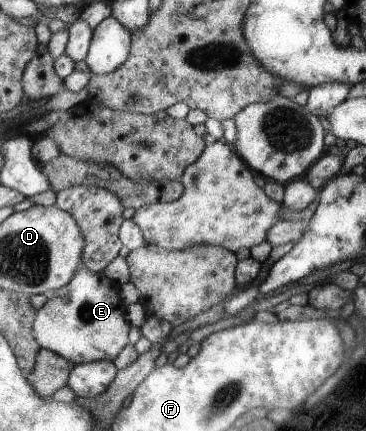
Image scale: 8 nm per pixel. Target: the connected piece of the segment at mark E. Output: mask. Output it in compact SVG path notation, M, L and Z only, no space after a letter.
M80 268L37 310L33 335L40 349L46 349L73 365L90 361L113 361L127 344L129 324L123 318L126 305L119 297L119 287L91 270Z

